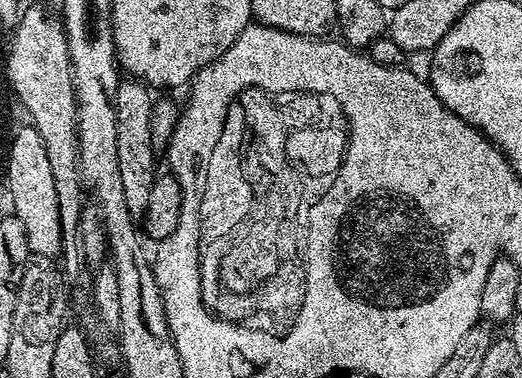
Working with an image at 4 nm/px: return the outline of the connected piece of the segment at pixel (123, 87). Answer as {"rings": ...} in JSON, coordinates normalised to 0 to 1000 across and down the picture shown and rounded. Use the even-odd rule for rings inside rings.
{"rings":[[[262,209],[228,212],[226,238],[218,254],[218,291],[222,294],[222,421],[230,452],[230,484],[238,492],[238,537],[245,537],[251,574],[272,579],[280,571],[284,526],[295,492],[299,450],[295,450],[295,352],[287,344],[287,317],[295,310],[295,267],[285,225]]]}

